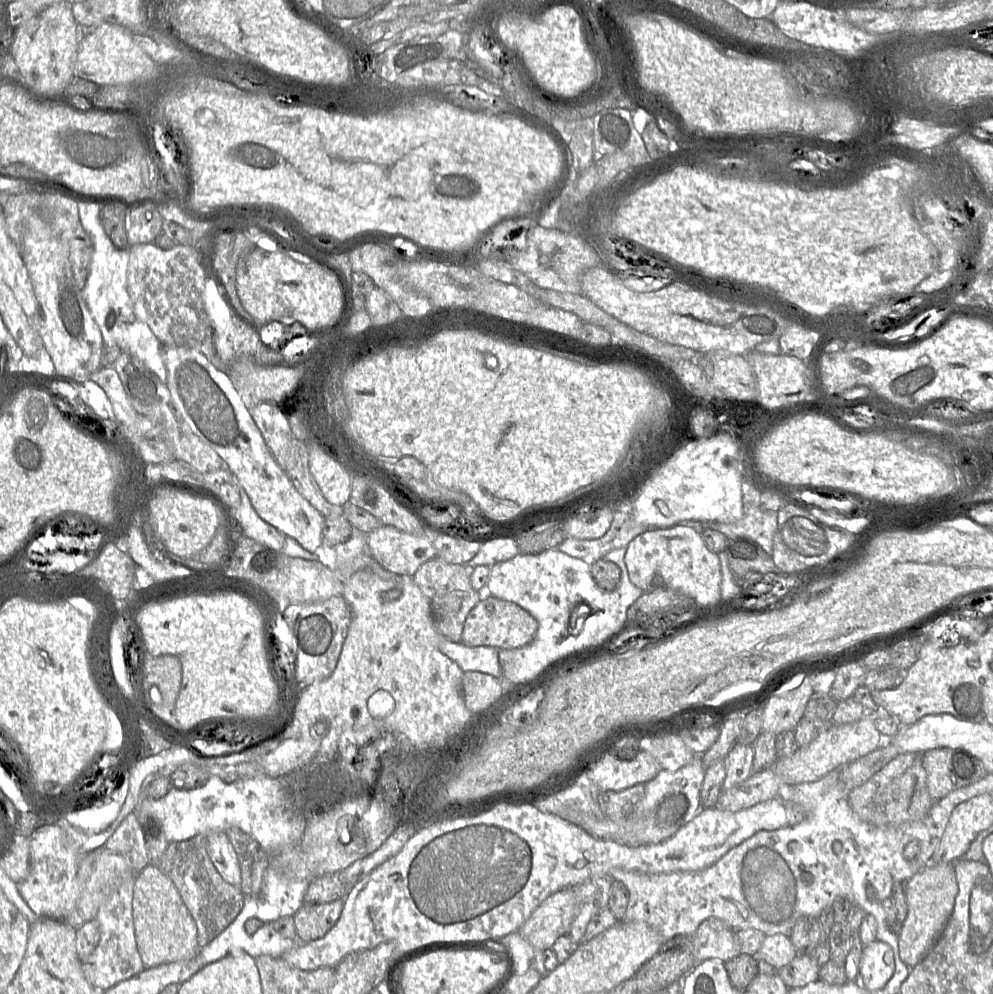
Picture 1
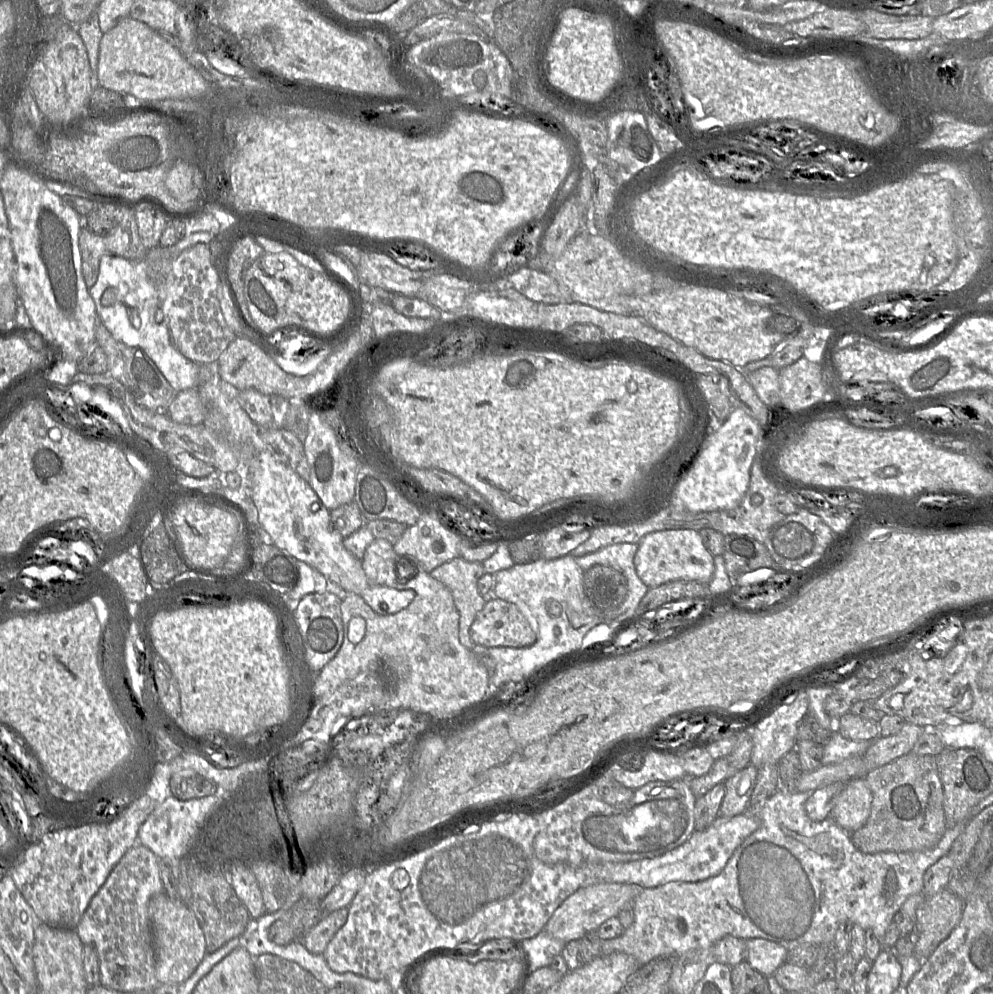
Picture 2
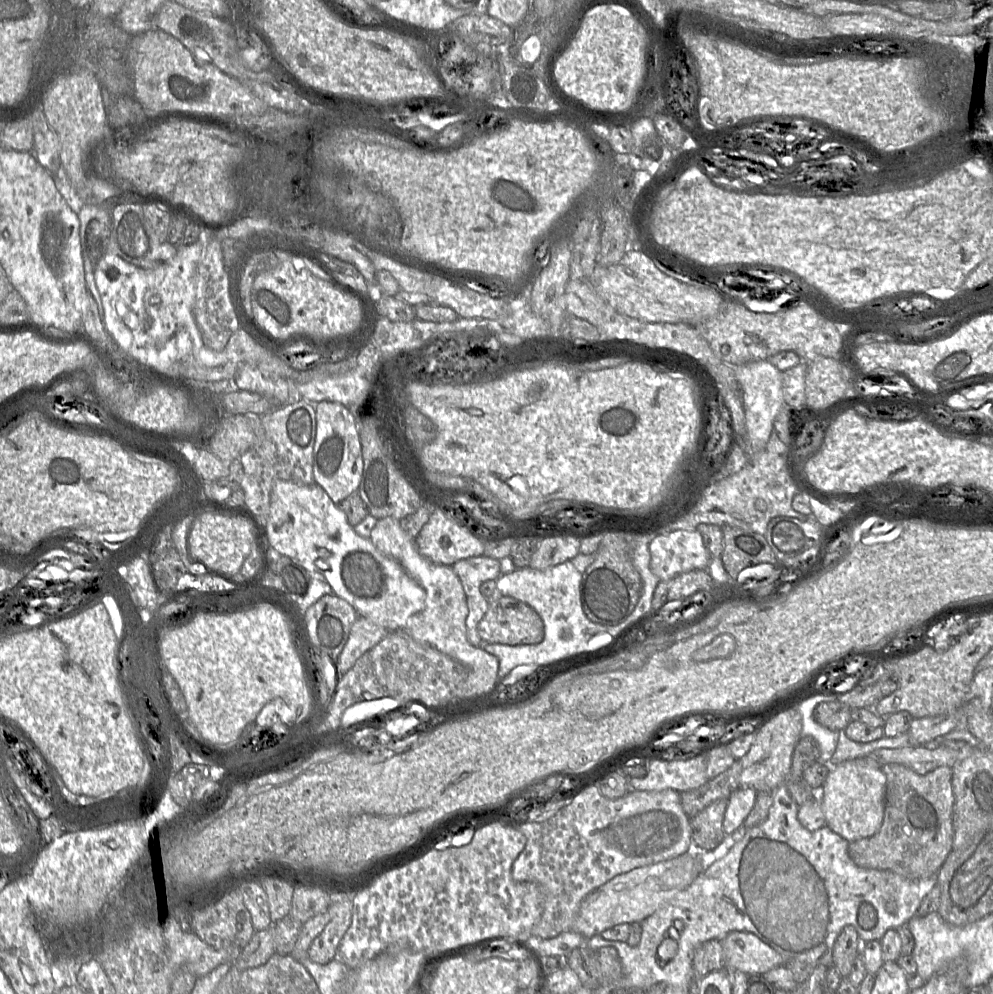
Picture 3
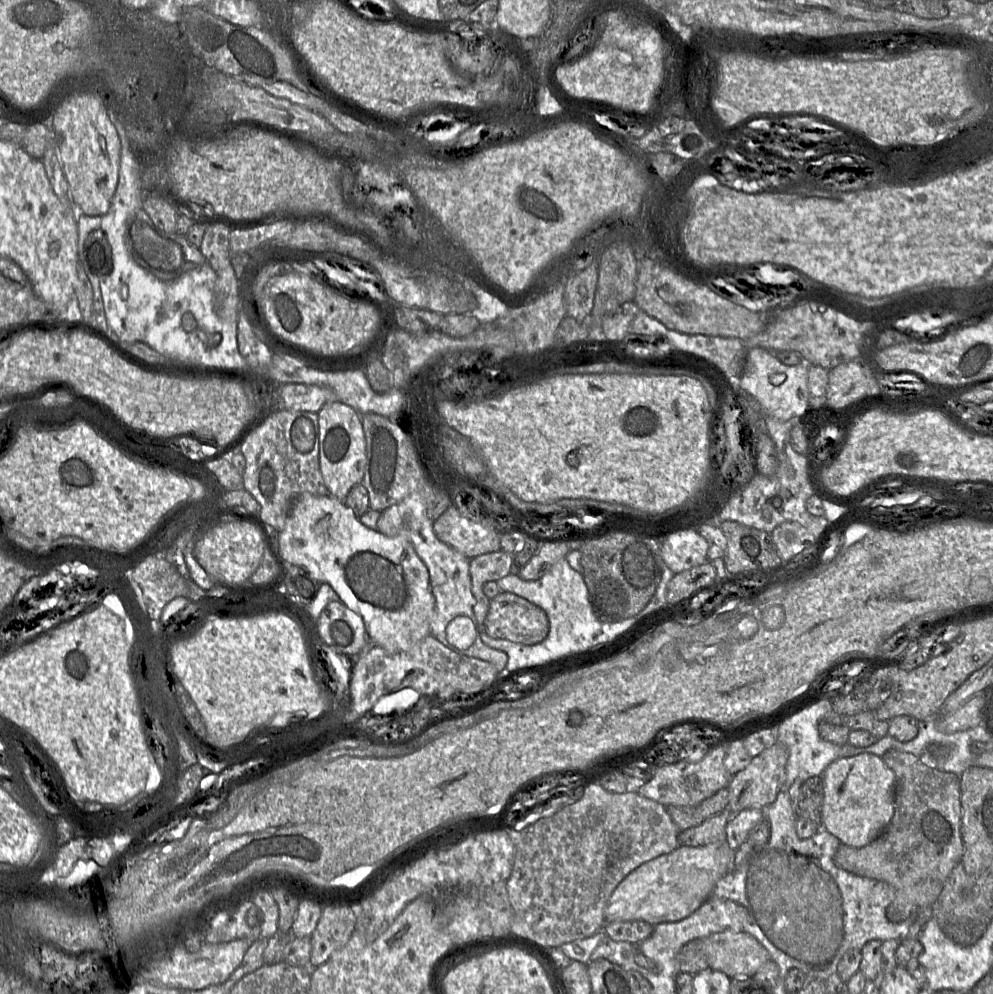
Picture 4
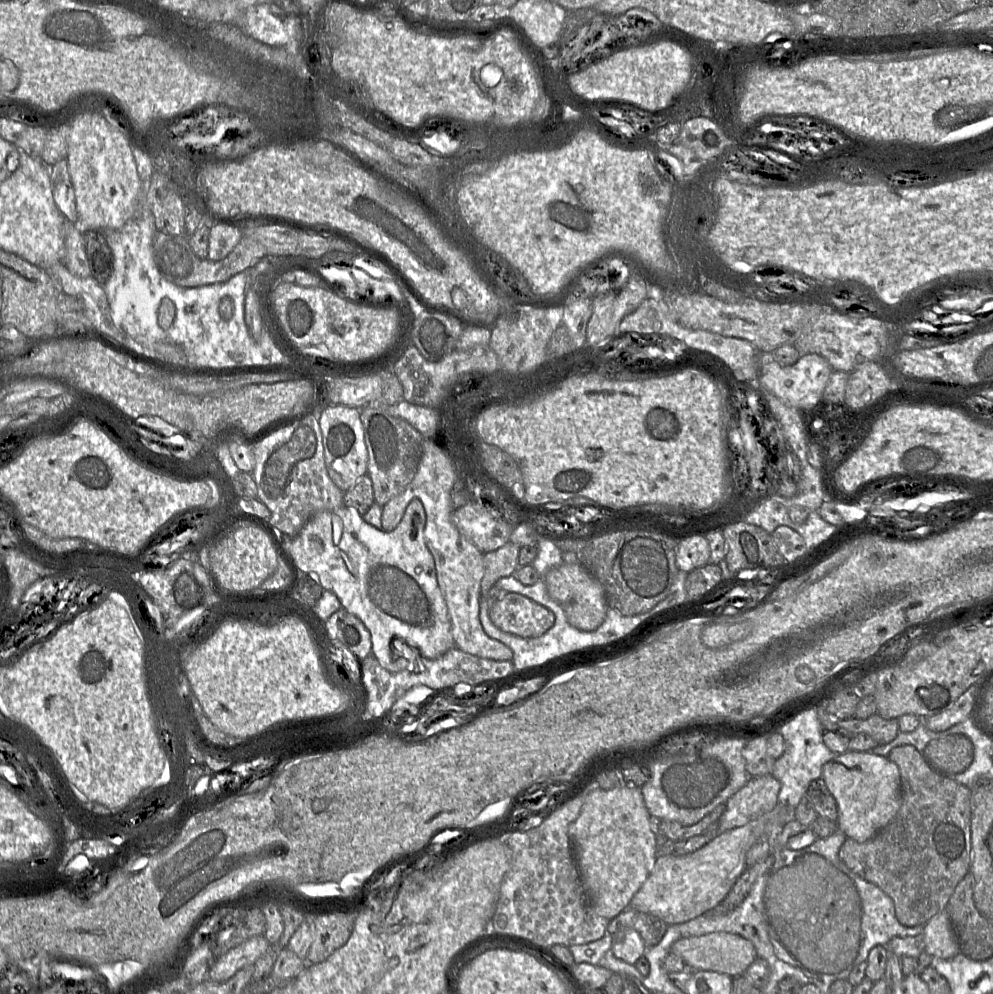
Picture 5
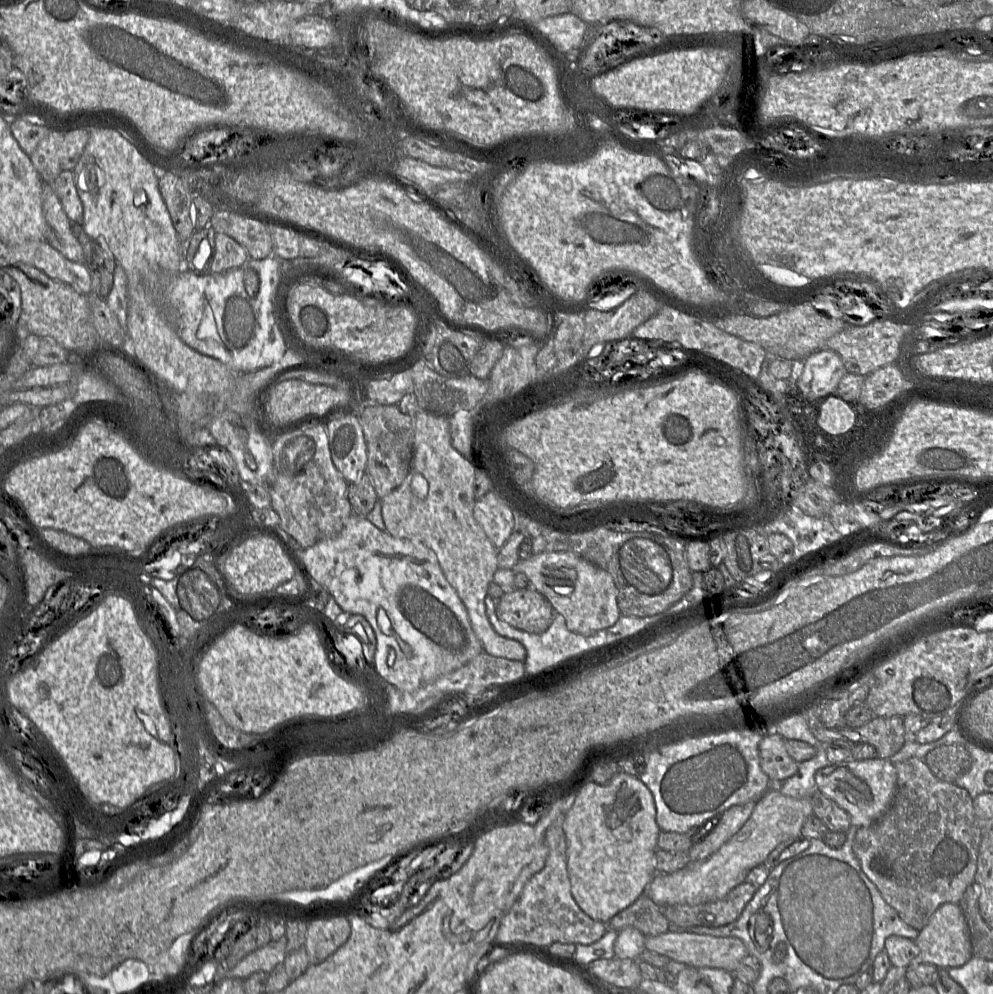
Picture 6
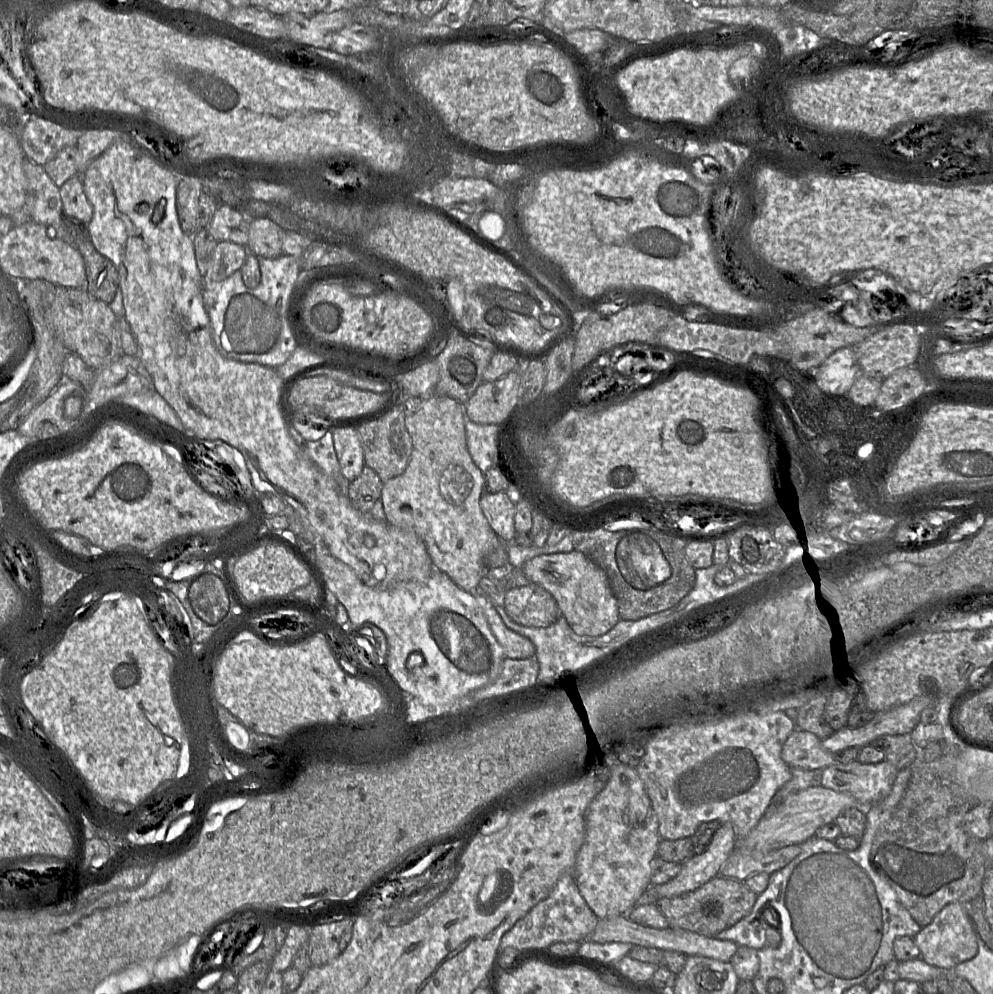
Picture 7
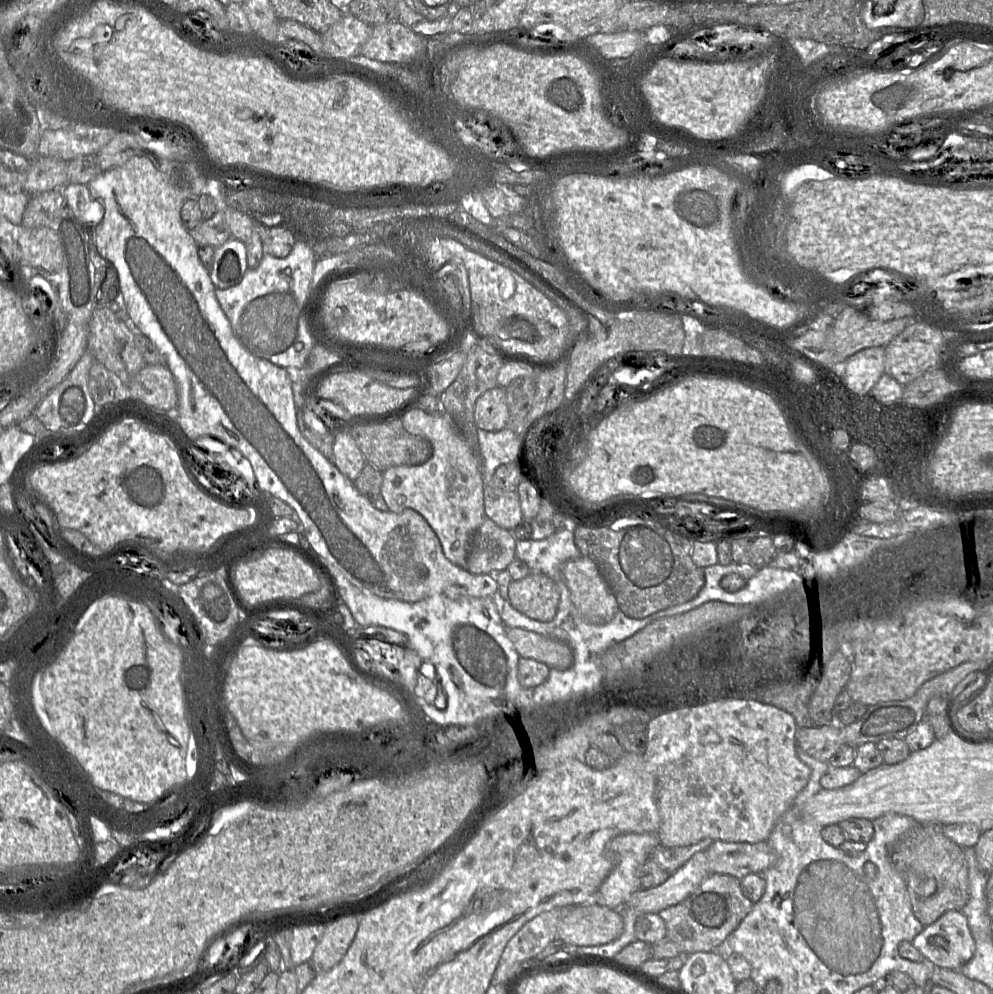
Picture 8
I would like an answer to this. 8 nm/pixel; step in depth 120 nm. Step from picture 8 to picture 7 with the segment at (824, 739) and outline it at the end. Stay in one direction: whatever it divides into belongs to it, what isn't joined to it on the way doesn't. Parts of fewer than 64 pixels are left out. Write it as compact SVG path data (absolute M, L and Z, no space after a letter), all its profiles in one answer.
M795 729L785 741L781 757L790 769L822 770L835 763L834 753L826 750L813 733Z

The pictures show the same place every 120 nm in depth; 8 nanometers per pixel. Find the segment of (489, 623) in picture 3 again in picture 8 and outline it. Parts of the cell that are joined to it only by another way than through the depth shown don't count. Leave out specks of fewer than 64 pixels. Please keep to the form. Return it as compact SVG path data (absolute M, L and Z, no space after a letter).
M530 573L508 586L511 606L530 619L550 622L556 616L560 592L557 584L542 573Z

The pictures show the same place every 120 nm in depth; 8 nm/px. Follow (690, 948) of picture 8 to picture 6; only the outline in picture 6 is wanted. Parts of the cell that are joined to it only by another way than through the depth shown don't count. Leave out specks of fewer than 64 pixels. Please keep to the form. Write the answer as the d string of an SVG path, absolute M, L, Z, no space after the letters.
M743 882L723 899L690 906L659 906L672 927L719 927L734 922L754 897L757 887Z

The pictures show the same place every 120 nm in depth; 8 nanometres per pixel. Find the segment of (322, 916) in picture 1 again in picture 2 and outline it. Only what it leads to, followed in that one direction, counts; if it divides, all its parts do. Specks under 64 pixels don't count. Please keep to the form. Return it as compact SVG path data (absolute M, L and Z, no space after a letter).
M342 907L323 916L301 940L308 951L313 954L322 955L328 943L345 924L348 918L348 913L348 907Z

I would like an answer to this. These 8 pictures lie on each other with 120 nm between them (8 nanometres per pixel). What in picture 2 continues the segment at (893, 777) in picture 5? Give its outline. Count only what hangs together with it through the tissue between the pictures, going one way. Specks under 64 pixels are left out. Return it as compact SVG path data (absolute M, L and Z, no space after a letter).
M864 777L846 783L836 797L830 816L845 831L852 834L862 828L871 813L872 793Z

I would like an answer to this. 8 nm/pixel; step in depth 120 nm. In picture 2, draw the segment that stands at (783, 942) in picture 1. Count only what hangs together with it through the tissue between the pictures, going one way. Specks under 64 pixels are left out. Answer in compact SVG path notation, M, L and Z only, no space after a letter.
M752 938L746 940L746 961L764 976L770 976L787 962L788 950L770 940Z

